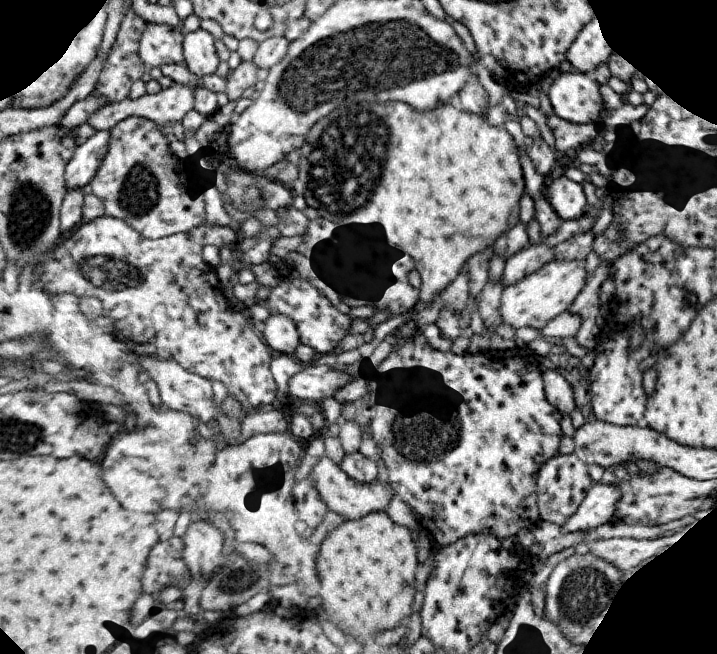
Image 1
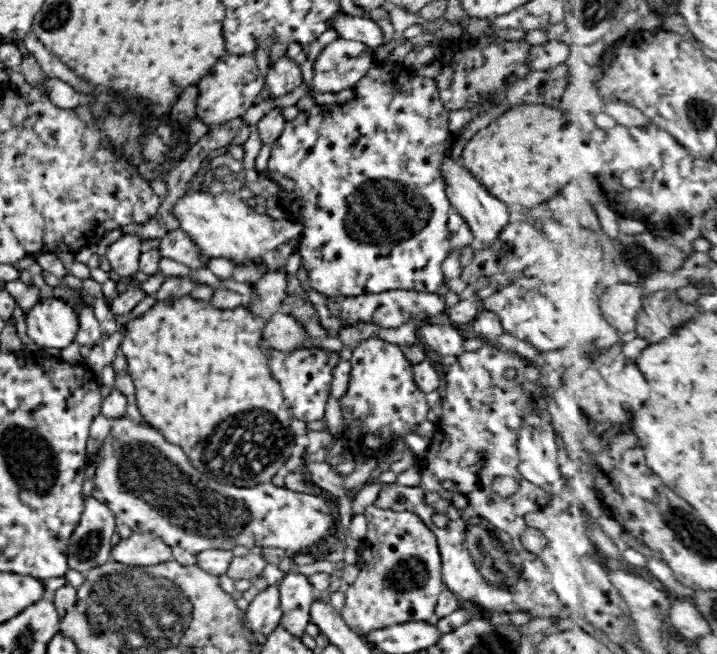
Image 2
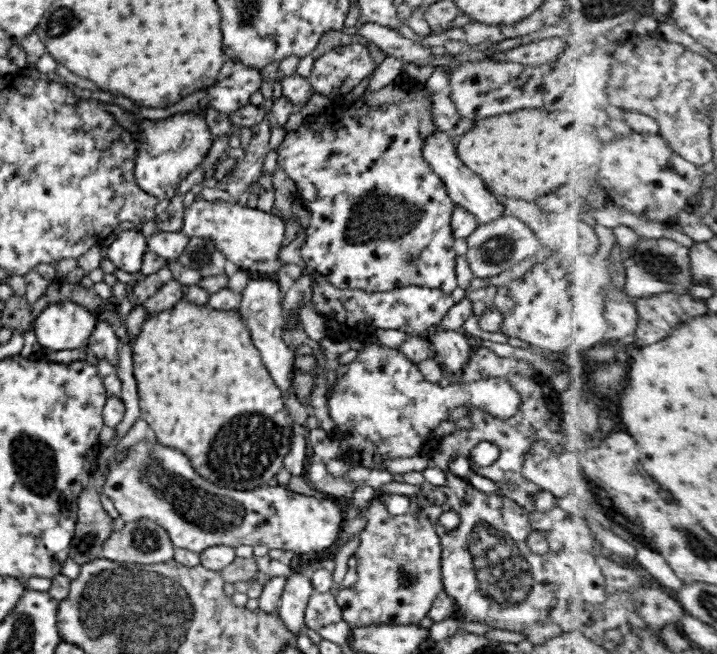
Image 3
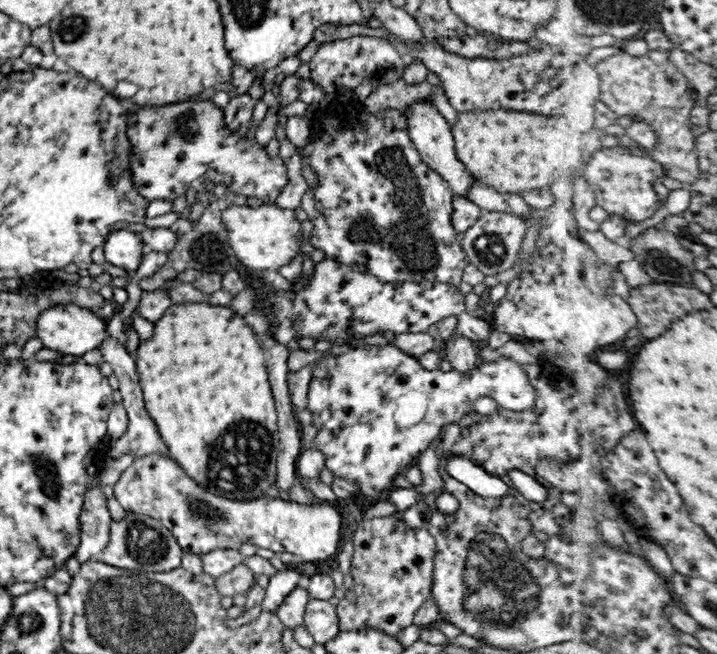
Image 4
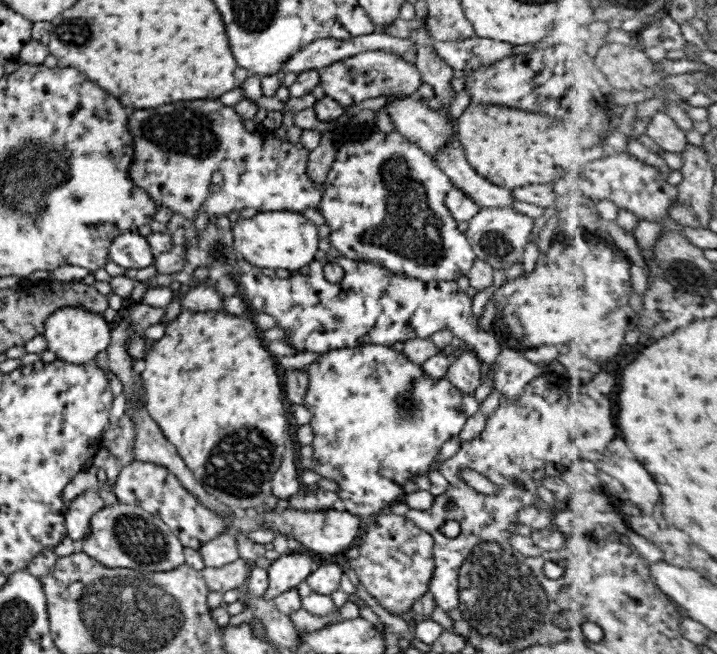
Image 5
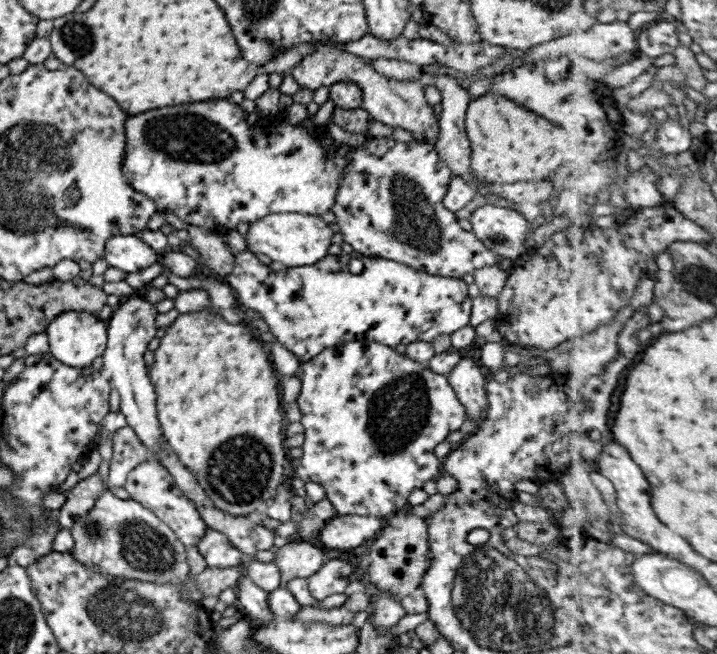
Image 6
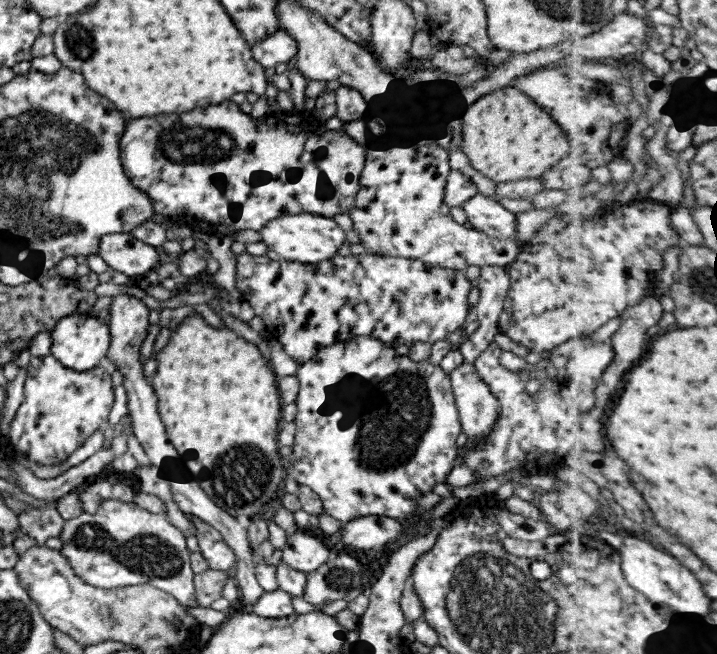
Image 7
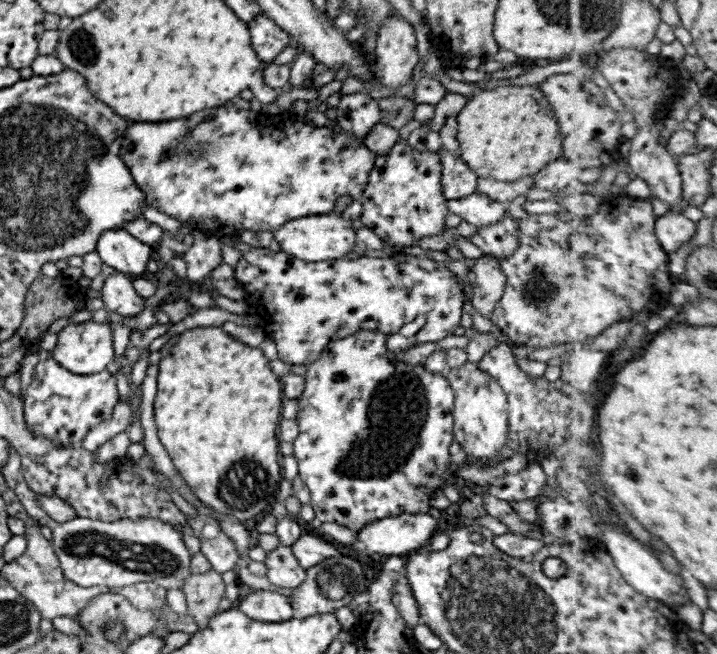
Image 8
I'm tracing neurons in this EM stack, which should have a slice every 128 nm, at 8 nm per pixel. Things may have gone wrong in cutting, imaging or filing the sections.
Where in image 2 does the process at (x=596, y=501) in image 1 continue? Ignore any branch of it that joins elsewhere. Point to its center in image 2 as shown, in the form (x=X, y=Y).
(x=362, y=30)

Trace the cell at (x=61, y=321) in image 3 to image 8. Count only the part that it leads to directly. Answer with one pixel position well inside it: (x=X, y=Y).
(x=84, y=349)

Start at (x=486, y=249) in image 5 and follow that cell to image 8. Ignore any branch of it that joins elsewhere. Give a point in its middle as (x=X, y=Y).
(x=476, y=209)

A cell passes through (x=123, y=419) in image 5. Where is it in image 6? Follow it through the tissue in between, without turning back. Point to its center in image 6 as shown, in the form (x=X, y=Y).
(x=127, y=453)

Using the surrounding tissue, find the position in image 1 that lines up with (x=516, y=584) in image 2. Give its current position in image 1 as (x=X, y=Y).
(x=62, y=267)

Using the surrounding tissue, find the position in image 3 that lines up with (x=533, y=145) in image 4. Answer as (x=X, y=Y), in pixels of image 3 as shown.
(x=541, y=144)

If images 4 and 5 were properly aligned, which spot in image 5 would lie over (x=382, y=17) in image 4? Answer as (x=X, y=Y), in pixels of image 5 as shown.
(x=389, y=26)

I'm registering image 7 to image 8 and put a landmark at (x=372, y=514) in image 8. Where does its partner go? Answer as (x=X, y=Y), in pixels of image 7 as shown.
(x=372, y=514)

